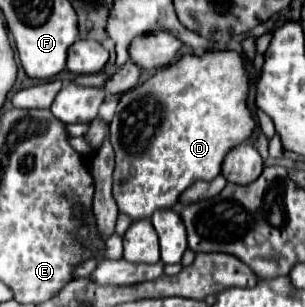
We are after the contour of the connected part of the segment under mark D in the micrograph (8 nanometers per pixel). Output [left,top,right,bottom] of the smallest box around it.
[111,51,255,221]

